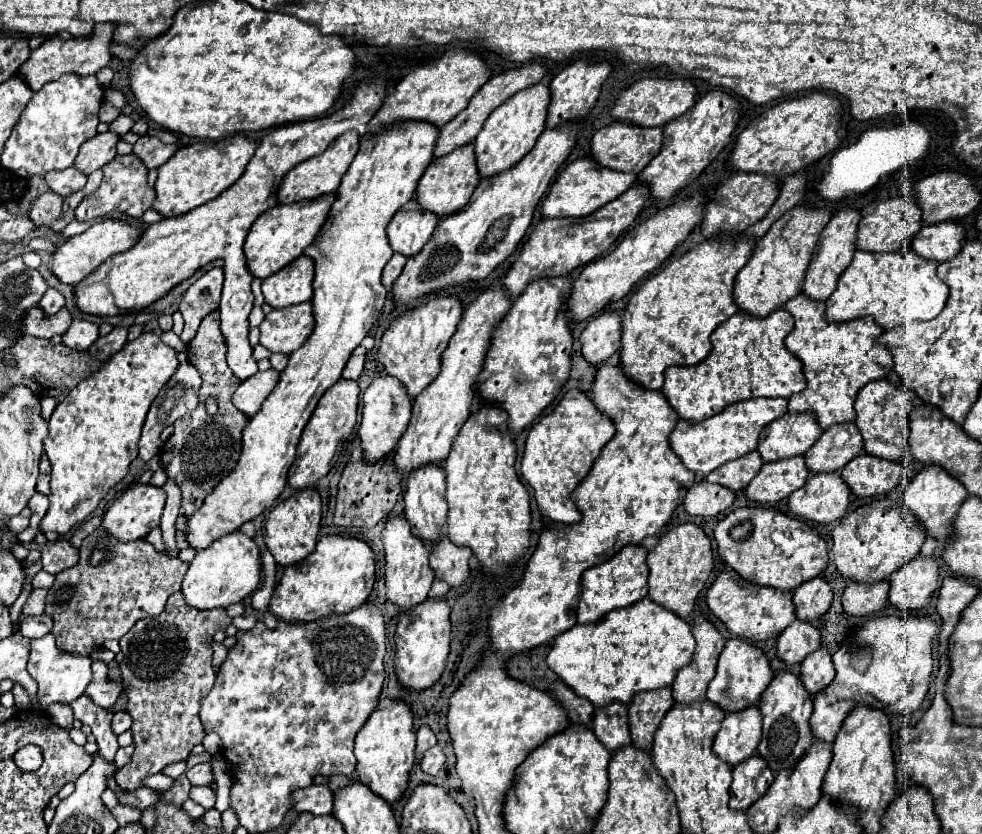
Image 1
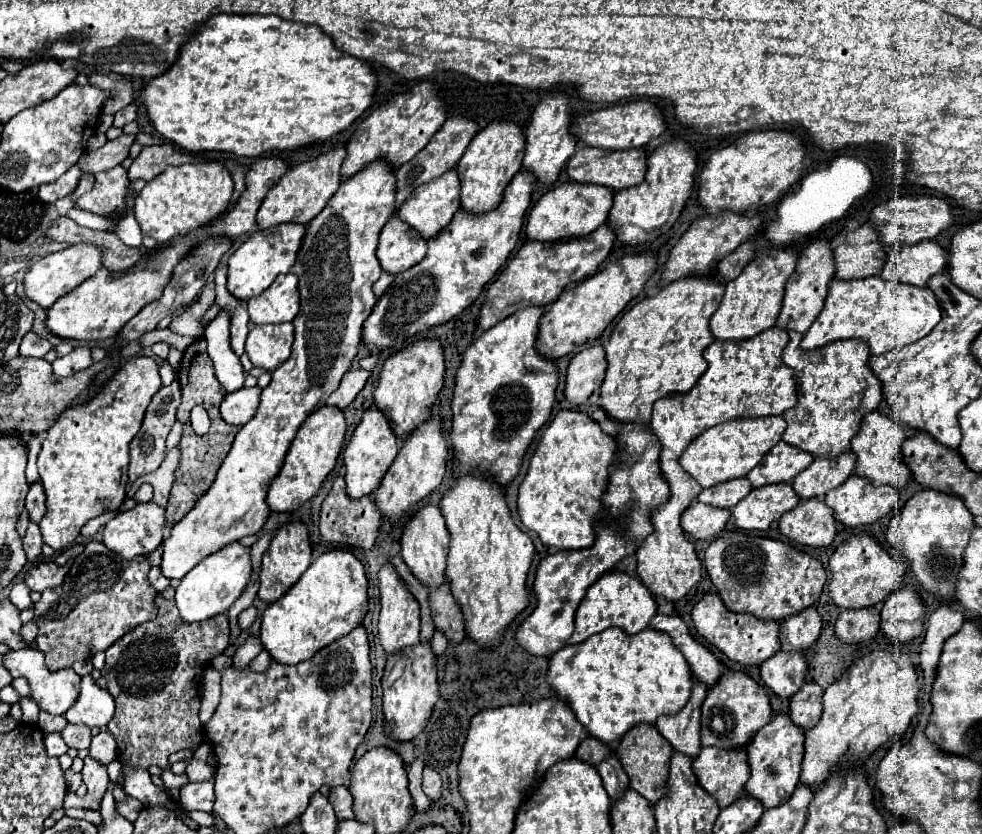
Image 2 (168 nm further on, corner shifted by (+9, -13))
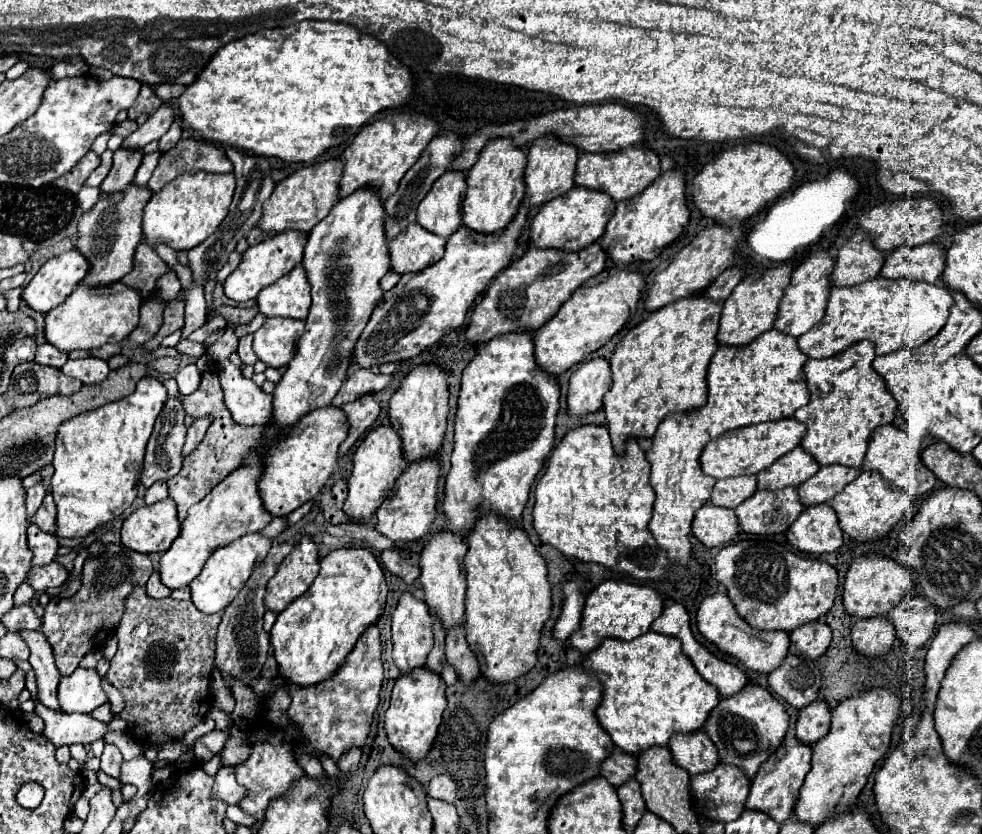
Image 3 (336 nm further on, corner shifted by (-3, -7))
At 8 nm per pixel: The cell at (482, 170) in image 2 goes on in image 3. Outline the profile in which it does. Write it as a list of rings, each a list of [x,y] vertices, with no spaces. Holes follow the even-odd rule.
[[[502,136],[490,138],[478,154],[478,162],[466,172],[468,190],[462,202],[464,226],[486,234],[502,230],[514,218],[514,214],[518,212],[518,206],[524,200],[524,194],[526,194],[524,168],[526,168],[524,148],[518,148],[510,138],[502,138]]]

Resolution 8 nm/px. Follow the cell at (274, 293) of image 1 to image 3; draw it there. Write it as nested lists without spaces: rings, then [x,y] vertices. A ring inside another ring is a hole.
[[[298,264],[292,272],[276,280],[272,286],[264,288],[258,298],[258,310],[264,316],[284,316],[284,318],[306,318],[310,308],[310,284],[306,270]]]

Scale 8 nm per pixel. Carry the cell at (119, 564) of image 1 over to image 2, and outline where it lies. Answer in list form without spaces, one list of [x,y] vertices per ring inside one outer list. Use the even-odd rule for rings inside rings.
[[[88,542],[84,546],[84,552],[76,556],[76,560],[72,562],[62,586],[44,590],[42,598],[34,604],[34,620],[40,628],[36,636],[36,646],[40,652],[44,652],[48,670],[56,672],[62,668],[70,668],[76,660],[86,660],[88,656],[92,658],[96,652],[108,650],[112,642],[122,638],[128,630],[154,618],[154,596],[156,590],[152,590],[152,586],[148,584],[148,562],[144,556],[136,556],[132,562],[124,562],[114,552],[110,552],[102,542]]]

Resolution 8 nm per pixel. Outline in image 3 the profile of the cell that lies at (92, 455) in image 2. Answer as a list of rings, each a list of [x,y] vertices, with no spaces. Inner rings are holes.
[[[144,376],[130,396],[82,412],[60,426],[52,462],[56,472],[50,482],[58,508],[58,538],[84,538],[96,526],[120,516],[134,502],[146,442],[166,398],[164,384],[156,376]]]

